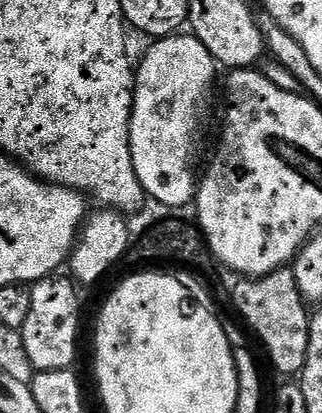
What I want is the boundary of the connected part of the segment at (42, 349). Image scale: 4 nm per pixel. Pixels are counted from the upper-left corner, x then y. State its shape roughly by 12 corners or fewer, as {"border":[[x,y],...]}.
{"border":[[64,275],[31,287],[22,332],[36,372],[79,351],[80,288]]}

